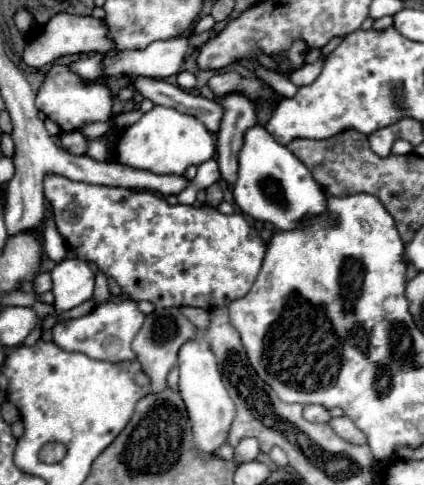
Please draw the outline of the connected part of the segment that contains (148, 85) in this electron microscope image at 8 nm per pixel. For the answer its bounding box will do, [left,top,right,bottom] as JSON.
[134,78,222,132]

